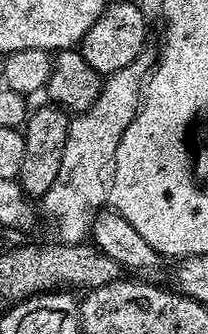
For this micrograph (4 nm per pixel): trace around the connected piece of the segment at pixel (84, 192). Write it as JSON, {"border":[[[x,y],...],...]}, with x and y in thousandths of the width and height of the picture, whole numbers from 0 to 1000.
{"border":[[[678,153],[630,198],[519,219],[490,243],[476,293],[409,335],[365,338],[337,356],[284,524],[245,569],[188,599],[192,620],[255,644],[255,683],[288,728],[394,728],[433,704],[452,644],[519,608],[572,425],[673,323],[692,254],[745,192],[740,159],[731,168],[721,156]]]}

